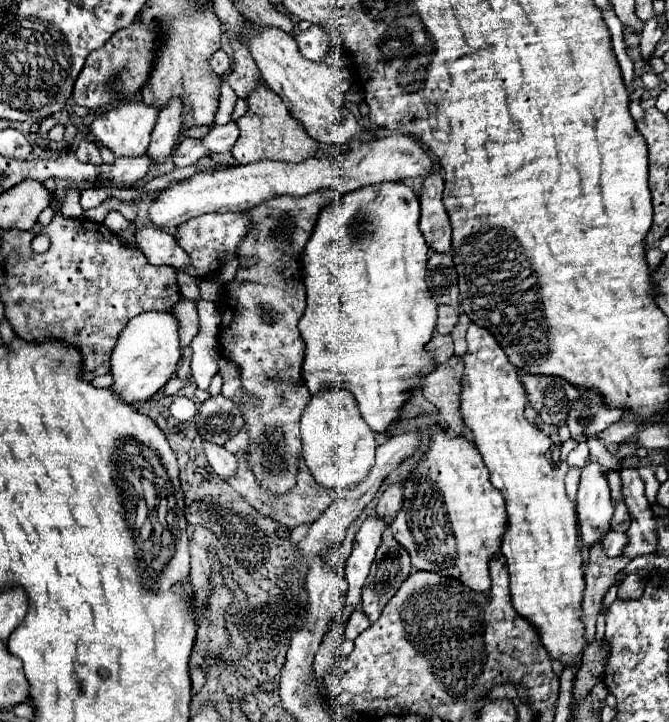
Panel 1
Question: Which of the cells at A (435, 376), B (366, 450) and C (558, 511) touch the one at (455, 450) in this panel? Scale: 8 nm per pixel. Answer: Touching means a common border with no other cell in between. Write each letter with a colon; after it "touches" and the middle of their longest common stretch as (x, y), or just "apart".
A: touches (455, 433)
B: apart
C: touches (492, 486)

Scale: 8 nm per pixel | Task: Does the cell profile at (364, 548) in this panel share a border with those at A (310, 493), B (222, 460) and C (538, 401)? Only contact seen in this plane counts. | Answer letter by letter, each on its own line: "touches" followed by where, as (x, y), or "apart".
A: apart
B: apart
C: apart

